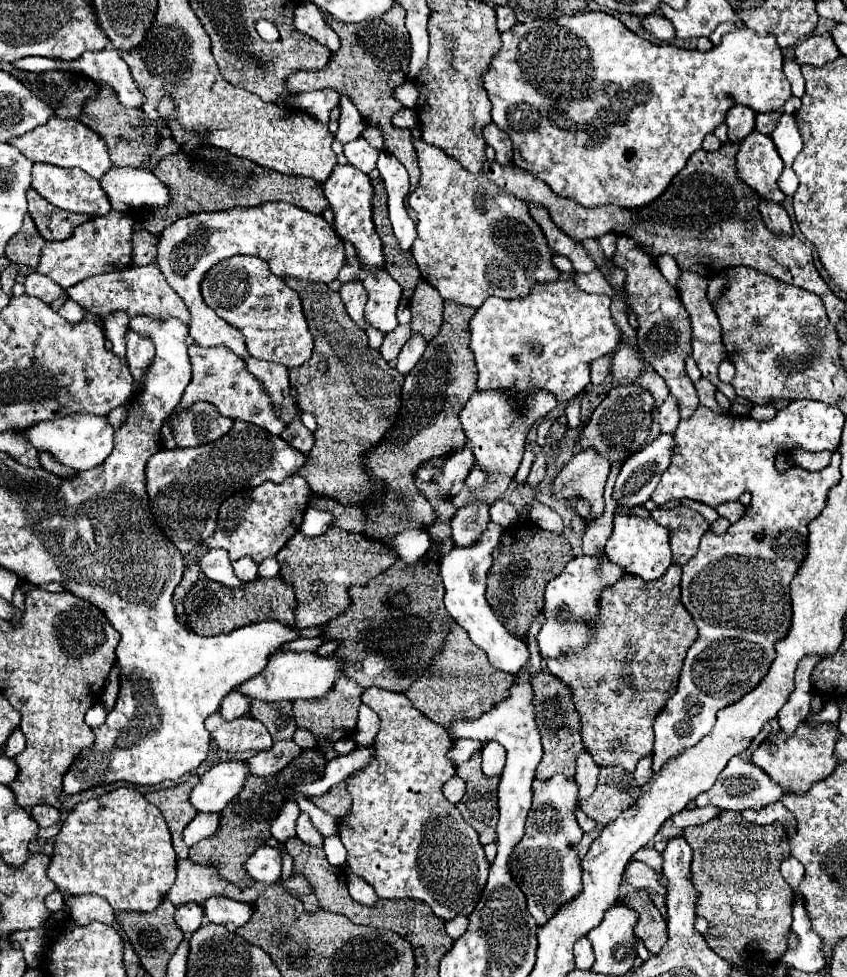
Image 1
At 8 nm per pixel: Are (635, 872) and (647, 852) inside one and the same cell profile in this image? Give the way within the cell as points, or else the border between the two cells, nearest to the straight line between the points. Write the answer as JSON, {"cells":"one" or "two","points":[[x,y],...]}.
{"cells":"two","points":[[633,860],[647,863],[650,867],[657,870],[660,875]]}

